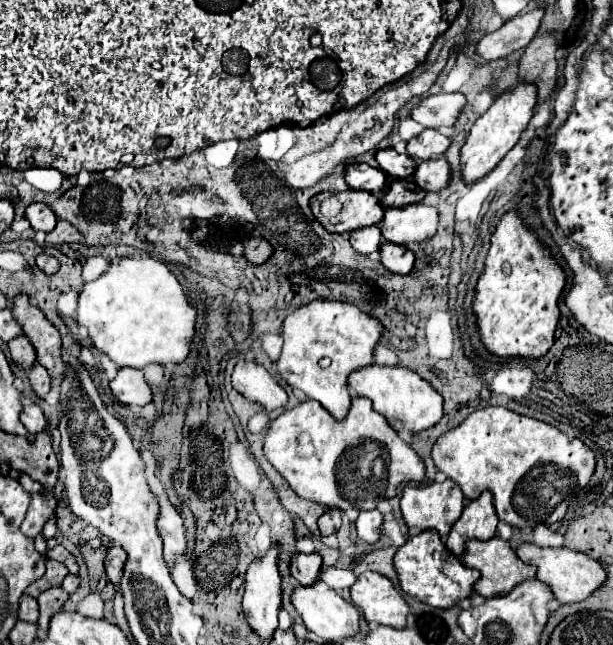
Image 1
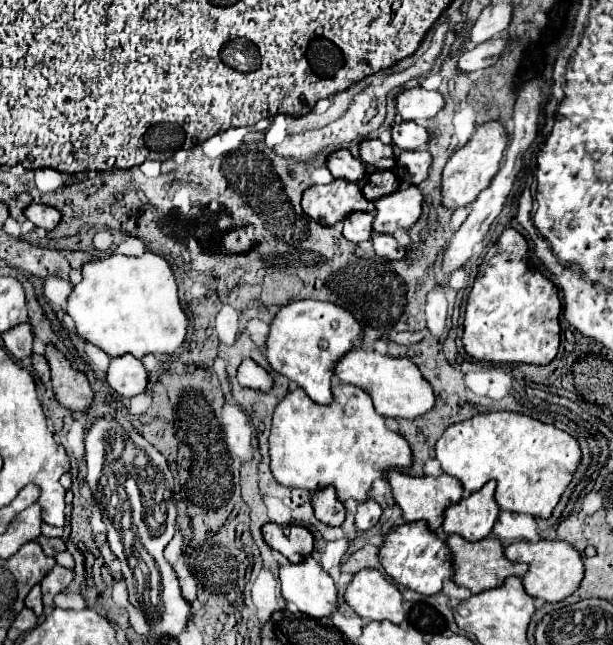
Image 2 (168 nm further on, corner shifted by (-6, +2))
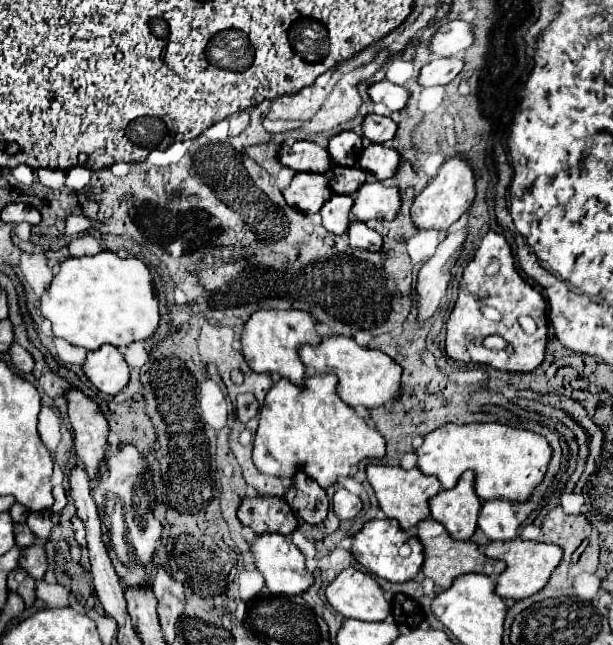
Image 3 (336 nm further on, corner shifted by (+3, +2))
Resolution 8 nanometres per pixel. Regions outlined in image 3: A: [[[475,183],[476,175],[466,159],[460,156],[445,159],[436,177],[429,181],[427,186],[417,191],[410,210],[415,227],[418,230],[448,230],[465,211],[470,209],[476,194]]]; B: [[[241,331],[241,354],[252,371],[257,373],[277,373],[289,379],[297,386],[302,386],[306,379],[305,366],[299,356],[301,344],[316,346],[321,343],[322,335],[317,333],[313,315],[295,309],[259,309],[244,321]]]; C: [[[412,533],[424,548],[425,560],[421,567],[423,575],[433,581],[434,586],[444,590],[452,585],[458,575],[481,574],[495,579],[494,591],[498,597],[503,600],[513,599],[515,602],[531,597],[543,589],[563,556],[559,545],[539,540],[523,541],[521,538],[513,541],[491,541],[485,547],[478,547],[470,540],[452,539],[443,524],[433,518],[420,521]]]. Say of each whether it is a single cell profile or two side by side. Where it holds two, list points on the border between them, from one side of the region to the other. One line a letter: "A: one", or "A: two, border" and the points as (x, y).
A: one
B: one
C: two, border (482, 547), (481, 549), (488, 556), (500, 559), (505, 565), (495, 579)

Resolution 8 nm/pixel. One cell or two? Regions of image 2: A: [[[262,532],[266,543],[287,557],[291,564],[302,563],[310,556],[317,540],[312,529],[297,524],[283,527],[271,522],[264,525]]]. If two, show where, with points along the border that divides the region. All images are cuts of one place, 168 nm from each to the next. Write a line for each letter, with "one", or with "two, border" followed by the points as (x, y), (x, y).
A: one

